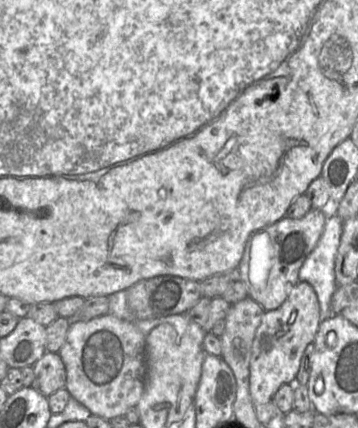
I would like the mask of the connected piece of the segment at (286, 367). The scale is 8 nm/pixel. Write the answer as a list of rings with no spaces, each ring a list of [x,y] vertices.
[[[298,282],[279,308],[263,313],[252,343],[249,364],[250,396],[254,405],[271,401],[281,385],[295,378],[304,350],[314,341],[319,324],[319,302],[307,282]]]

